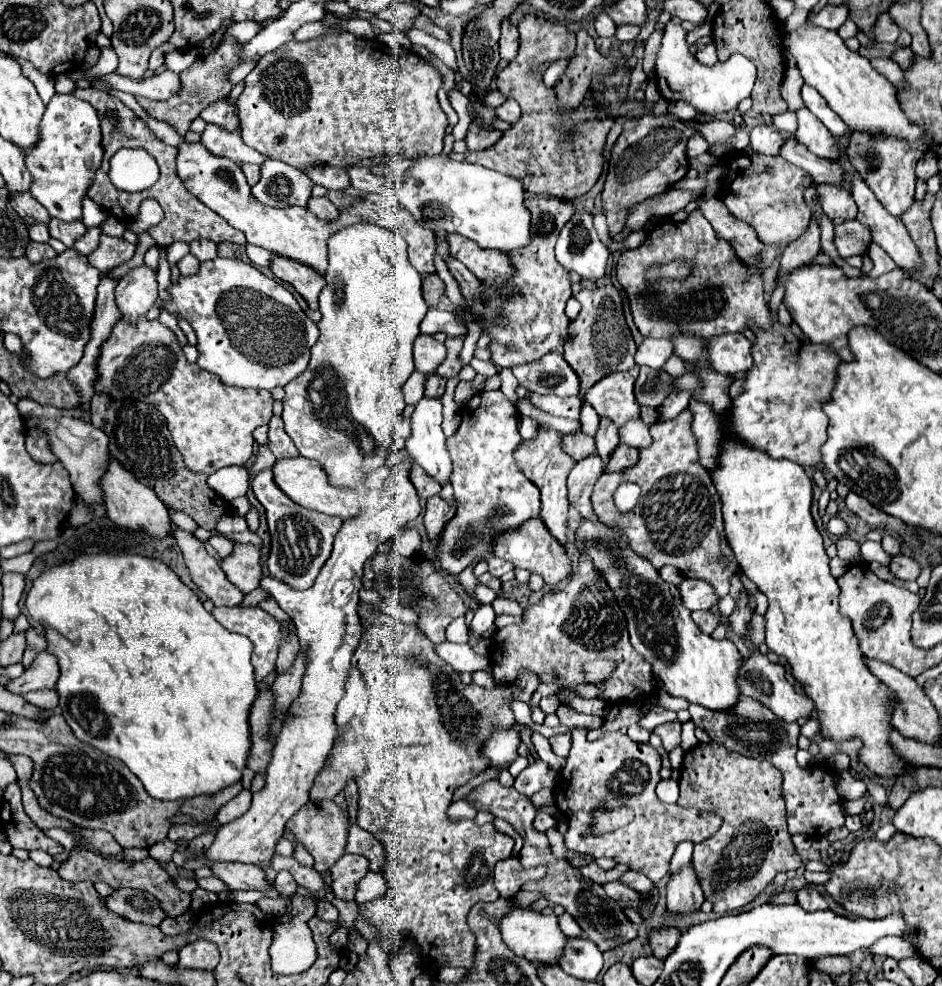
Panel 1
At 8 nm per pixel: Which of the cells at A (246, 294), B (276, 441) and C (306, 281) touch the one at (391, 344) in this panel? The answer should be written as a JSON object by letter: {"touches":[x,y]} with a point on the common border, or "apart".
{"A":{"touches":[309,355]},"B":{"touches":[289,436]},"C":{"touches":[320,292]}}

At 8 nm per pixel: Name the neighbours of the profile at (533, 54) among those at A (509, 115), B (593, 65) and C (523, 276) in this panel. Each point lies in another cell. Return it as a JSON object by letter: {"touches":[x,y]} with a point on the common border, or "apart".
{"A":{"touches":[519,107]},"B":{"touches":[567,107]},"C":{"touches":[549,197]}}

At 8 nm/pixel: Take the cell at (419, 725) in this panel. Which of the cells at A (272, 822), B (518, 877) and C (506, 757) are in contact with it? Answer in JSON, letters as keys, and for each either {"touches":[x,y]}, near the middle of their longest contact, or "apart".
{"A":{"touches":[355,648]},"B":{"touches":[493,873]},"C":{"touches":[488,739]}}

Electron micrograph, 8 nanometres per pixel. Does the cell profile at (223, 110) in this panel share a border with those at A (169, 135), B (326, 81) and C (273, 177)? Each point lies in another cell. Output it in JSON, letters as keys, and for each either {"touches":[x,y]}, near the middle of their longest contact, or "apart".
{"A":"apart","B":{"touches":[239,122]},"C":"apart"}

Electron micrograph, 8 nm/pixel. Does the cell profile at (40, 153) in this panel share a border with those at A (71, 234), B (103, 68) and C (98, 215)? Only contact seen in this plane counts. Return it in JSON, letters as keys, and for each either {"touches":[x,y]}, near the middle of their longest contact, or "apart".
{"A":{"touches":[65,220]},"B":"apart","C":{"touches":[81,207]}}

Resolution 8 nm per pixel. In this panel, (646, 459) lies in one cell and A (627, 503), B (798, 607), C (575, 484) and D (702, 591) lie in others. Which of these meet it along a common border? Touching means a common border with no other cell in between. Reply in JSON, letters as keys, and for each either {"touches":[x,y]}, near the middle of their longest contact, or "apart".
{"A":{"touches":[636,501]},"B":{"touches":[723,521]},"C":{"touches":[591,496]},"D":{"touches":[706,582]}}

